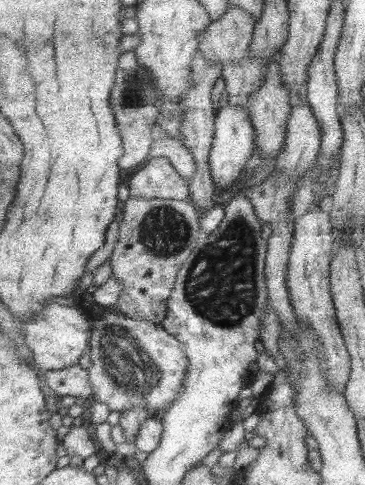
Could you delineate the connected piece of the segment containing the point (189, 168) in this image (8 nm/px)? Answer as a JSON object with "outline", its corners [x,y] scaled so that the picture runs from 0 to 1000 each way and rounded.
{"outline":[[[438,256],[416,260],[425,293],[414,309],[419,324],[460,324],[482,353],[510,373],[521,375],[532,369],[542,342],[537,342],[534,322],[523,309],[504,301],[485,285],[468,285],[441,264]]]}

